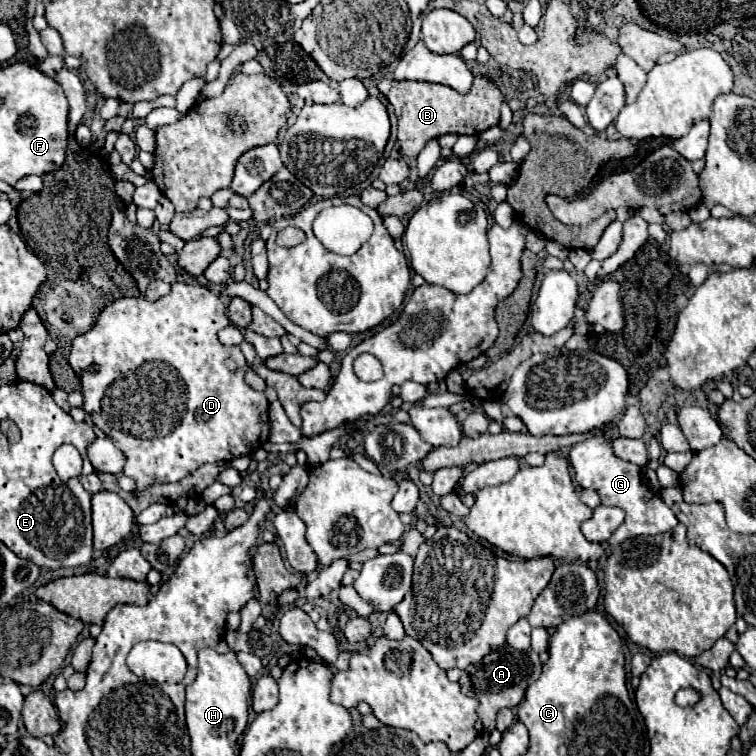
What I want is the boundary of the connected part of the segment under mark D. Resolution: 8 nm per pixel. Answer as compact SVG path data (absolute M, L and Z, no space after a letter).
M175 282L173 284L173 290L171 294L163 296L161 300L157 302L149 302L145 300L143 296L139 298L119 298L115 300L113 304L109 304L97 318L95 326L87 332L87 334L81 334L73 340L73 346L71 346L71 356L69 356L69 364L71 368L81 374L81 384L83 384L83 392L85 392L85 412L91 414L93 418L93 424L97 428L101 428L109 438L113 438L115 446L119 446L123 450L123 454L127 456L127 464L125 464L125 476L133 478L137 488L135 492L143 492L147 490L149 486L155 486L155 484L169 484L169 482L179 482L181 478L189 476L191 472L195 472L201 464L205 462L221 462L221 460L233 460L237 456L245 456L245 454L251 454L253 450L257 450L269 436L269 418L267 418L267 408L269 408L269 402L265 398L263 392L257 392L253 390L251 386L245 384L245 372L247 372L247 362L245 362L245 356L243 352L239 350L239 346L231 346L231 348L225 348L219 340L217 340L217 332L225 326L229 326L229 318L227 318L227 308L223 306L223 302L211 294L211 290L207 290L205 286L189 286L189 284L181 284L181 282Z

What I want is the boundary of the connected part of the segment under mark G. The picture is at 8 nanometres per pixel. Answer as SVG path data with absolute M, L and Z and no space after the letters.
M593 436L593 438L587 438L585 442L575 444L569 450L569 462L575 470L575 480L581 488L597 490L603 504L619 506L625 510L625 522L609 538L611 546L617 546L623 540L633 538L633 536L651 536L651 534L667 532L673 526L677 526L677 518L671 512L671 508L661 500L661 496L657 492L653 492L643 482L641 468L631 462L619 460L613 454L609 436Z

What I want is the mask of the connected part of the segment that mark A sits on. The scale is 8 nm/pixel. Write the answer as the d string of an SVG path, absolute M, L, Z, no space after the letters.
M503 646L501 650L493 650L491 654L487 654L479 664L473 664L467 670L463 670L459 684L467 696L475 696L481 702L477 714L483 720L483 728L491 732L495 730L497 712L501 708L515 708L523 700L529 684L533 684L539 676L541 676L541 660L537 652L533 650L519 652L511 646Z

